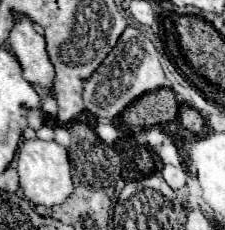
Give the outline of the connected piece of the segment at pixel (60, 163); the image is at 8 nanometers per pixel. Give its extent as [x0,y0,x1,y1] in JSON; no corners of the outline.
[17,138,75,206]

